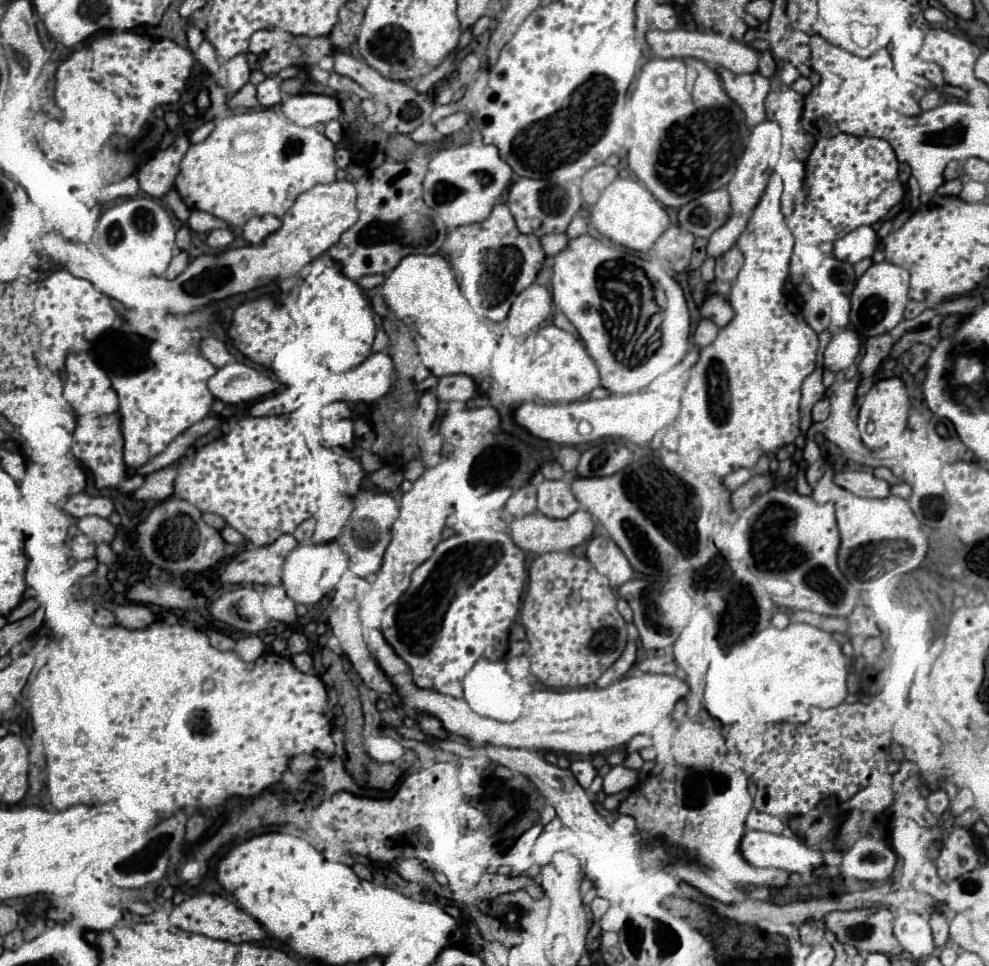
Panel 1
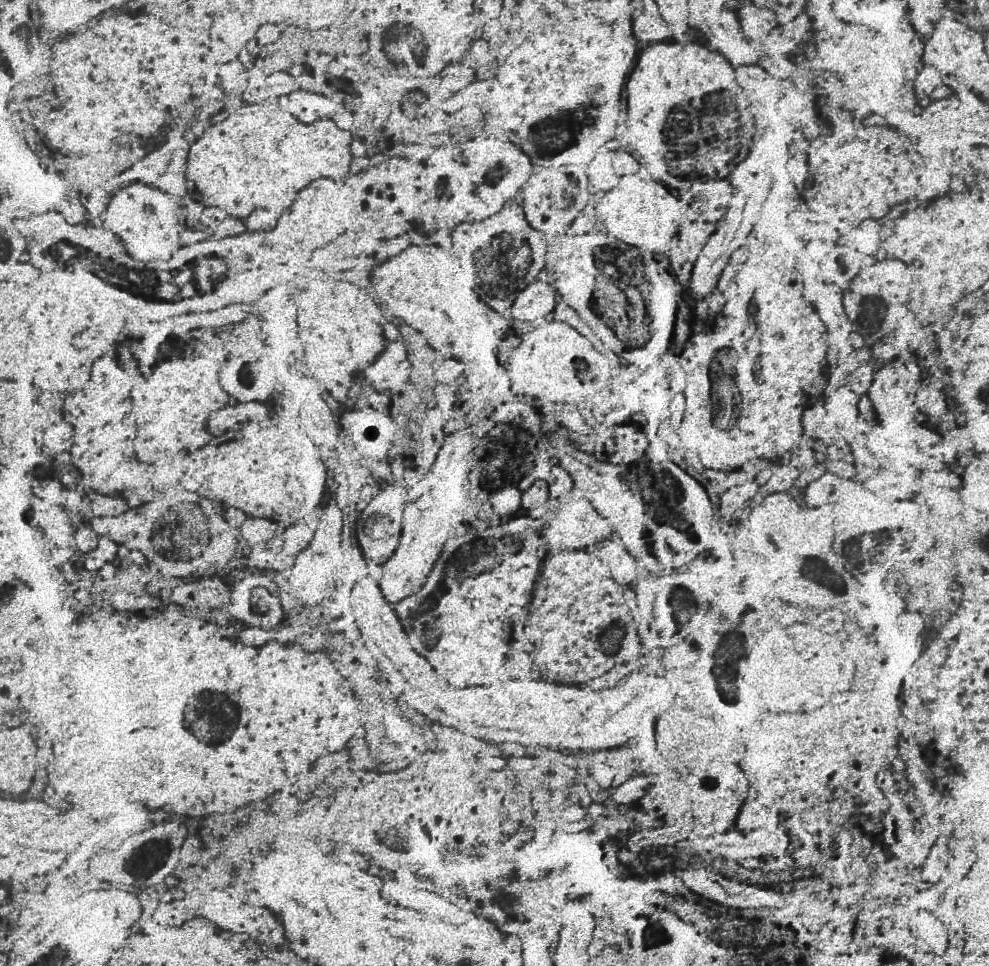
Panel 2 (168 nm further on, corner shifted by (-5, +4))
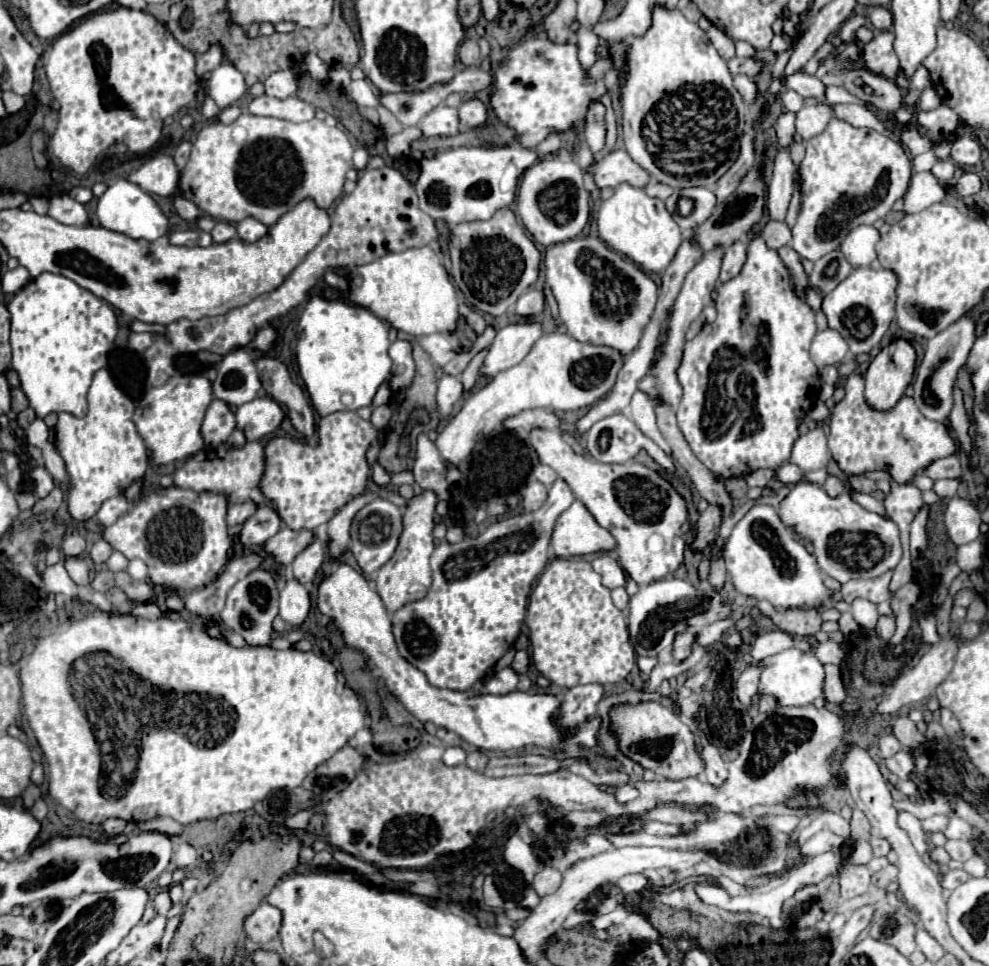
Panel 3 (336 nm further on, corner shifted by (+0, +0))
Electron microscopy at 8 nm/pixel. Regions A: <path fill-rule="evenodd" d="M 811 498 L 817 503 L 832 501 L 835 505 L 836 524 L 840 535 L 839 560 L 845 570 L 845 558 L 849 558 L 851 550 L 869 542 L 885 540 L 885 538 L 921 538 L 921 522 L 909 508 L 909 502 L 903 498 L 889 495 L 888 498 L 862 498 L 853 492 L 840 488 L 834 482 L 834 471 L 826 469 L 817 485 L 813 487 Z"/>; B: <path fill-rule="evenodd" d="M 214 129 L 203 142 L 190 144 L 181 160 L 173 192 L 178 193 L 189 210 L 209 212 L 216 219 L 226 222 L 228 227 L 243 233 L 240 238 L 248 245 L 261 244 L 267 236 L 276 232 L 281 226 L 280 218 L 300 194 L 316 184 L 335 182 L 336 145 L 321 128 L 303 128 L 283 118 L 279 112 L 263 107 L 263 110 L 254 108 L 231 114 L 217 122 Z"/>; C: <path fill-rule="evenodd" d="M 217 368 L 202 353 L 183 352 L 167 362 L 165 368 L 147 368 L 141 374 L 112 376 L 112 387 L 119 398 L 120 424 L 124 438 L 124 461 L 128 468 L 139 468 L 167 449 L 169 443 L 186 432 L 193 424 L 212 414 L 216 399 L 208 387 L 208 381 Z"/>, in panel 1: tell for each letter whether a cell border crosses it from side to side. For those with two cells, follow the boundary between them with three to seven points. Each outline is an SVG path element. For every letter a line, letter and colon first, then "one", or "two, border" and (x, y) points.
A: one
B: two, border (279, 218), (269, 214), (253, 216), (241, 227), (240, 231)
C: one

